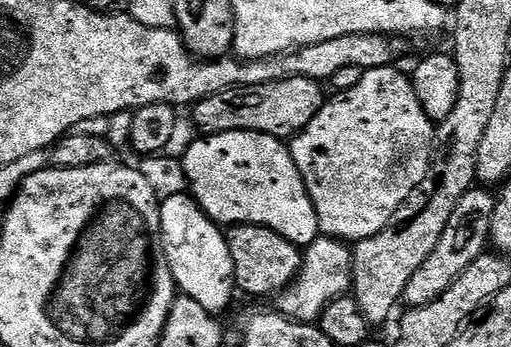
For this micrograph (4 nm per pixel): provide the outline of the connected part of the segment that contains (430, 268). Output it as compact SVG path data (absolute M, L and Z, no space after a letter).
M482 185L471 187L468 193L464 193L464 197L460 197L456 210L448 220L448 229L444 229L436 249L432 249L428 261L424 261L424 265L420 265L416 273L412 273L412 281L408 281L404 289L402 298L407 308L436 301L436 297L440 297L440 293L444 293L456 281L456 277L460 277L460 273L464 273L464 269L472 265L472 261L487 254L490 218L494 212L495 202L495 192Z

